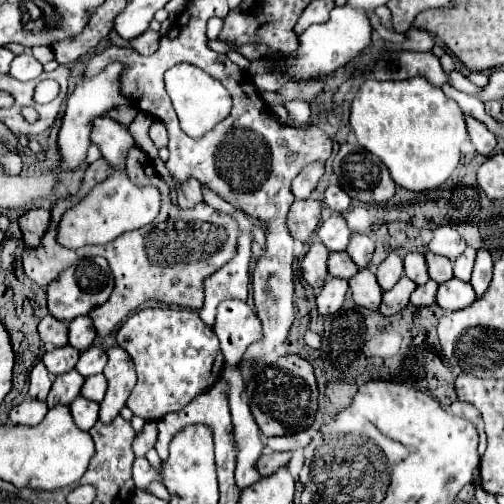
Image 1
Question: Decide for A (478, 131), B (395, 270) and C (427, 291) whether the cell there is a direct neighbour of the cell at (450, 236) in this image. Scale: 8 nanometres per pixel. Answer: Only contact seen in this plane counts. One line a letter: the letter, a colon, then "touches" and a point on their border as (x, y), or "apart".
A: apart
B: apart
C: apart

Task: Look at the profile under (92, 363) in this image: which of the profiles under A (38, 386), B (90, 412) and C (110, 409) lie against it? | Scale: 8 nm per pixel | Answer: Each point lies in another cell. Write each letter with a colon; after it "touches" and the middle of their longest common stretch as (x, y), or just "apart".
A: apart
B: apart
C: touches (106, 362)

